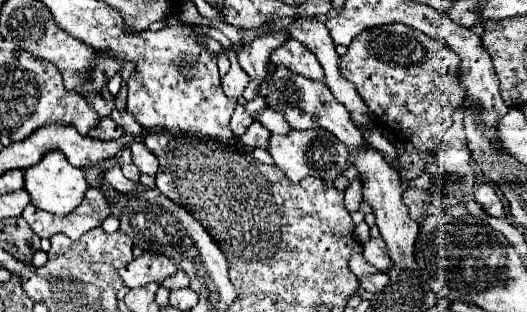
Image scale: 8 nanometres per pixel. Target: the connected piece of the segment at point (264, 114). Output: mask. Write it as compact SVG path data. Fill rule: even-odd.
M265 109L265 111L261 111L261 113L257 113L257 115L253 115L253 121L259 121L259 123L263 123L263 127L267 127L271 133L279 133L279 135L287 135L289 131L291 131L291 127L287 125L287 121L283 119L283 115L281 113L277 113L277 111L273 111L273 109Z

